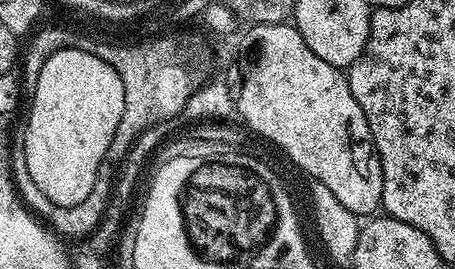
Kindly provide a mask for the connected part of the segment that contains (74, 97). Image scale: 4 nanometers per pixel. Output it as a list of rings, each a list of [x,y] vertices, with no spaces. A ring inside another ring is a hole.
[[[58,50],[39,69],[32,94],[35,95],[31,98],[31,111],[27,114],[27,131],[21,142],[29,176],[33,176],[33,184],[37,184],[37,188],[41,188],[41,192],[45,192],[53,204],[81,204],[85,196],[93,192],[93,182],[101,178],[99,169],[107,162],[113,132],[117,132],[121,112],[125,112],[125,88],[121,84],[121,76],[117,76],[115,69],[95,54],[80,50]]]

